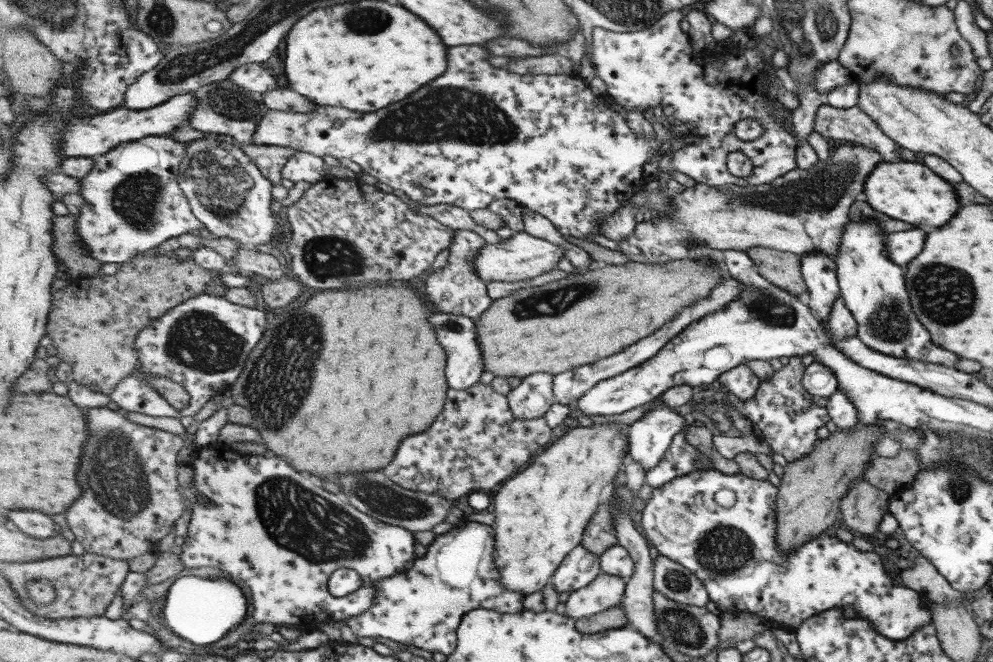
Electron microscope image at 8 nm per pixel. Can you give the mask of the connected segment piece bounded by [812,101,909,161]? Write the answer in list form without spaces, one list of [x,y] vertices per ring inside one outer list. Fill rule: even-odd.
[[[824,101],[821,106],[817,107],[812,130],[821,134],[825,141],[827,140],[847,140],[853,144],[870,148],[879,153],[882,161],[899,161],[909,157],[903,153],[901,146],[893,142],[888,136],[881,132],[875,121],[867,116],[857,105],[851,108],[833,108]]]

